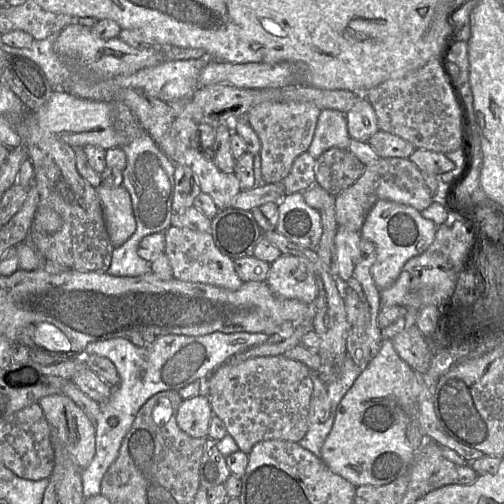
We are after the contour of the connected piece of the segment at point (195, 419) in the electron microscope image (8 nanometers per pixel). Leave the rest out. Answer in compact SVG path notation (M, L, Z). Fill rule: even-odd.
M196 396L182 401L177 411L177 424L193 438L207 437L209 424L214 416L210 399Z

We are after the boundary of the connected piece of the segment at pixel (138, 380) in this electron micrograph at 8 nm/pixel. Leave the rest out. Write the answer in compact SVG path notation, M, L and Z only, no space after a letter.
M213 332L200 336L168 334L158 337L146 347L137 347L127 338L113 338L88 344L84 357L99 355L111 360L118 371L120 382L113 386L110 398L100 404L101 412L95 421L95 455L90 464L82 470L83 496L88 498L101 493L103 476L116 460L122 441L139 409L150 397L166 390L179 390L197 380L205 379L234 354L262 344L268 338L269 335L264 333Z

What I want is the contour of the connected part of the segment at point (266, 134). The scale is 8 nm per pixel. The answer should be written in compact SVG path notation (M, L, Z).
M264 102L250 109L244 116L259 137L261 181L282 182L289 174L295 159L307 152L315 133L321 109L310 102Z

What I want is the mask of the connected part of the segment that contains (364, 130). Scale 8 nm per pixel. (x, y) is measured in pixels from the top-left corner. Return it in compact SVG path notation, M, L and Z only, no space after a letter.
M360 98L352 109L345 113L345 118L351 139L368 143L371 136L379 131L375 111L365 98Z

